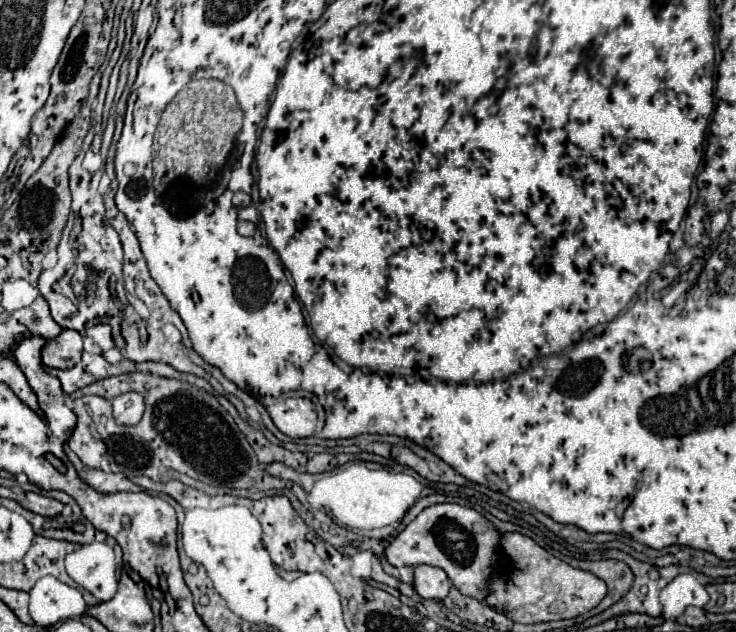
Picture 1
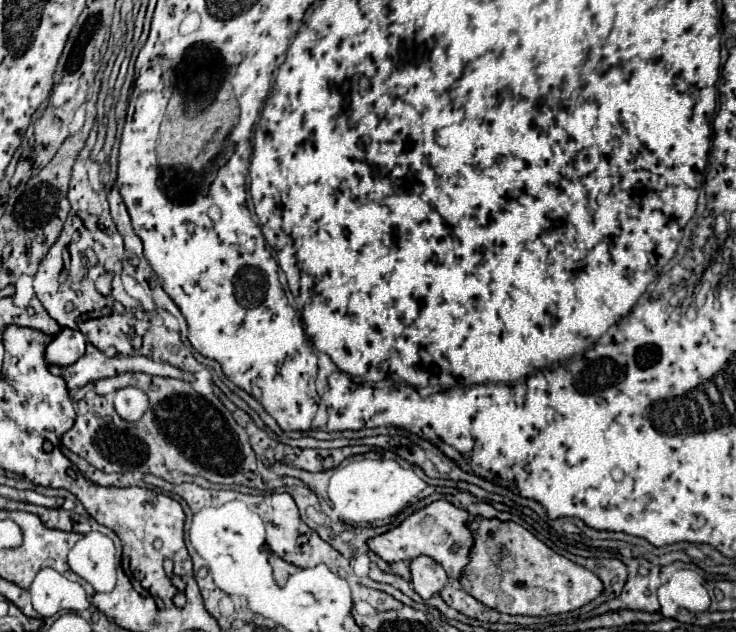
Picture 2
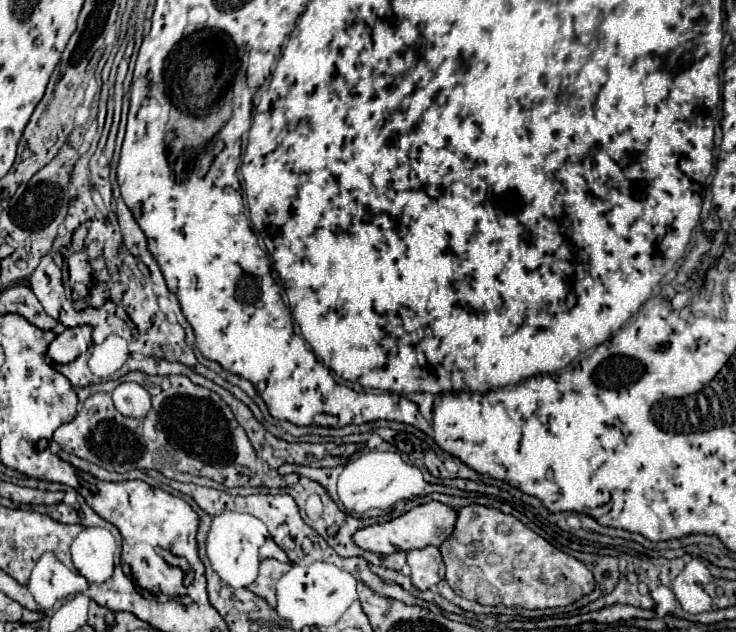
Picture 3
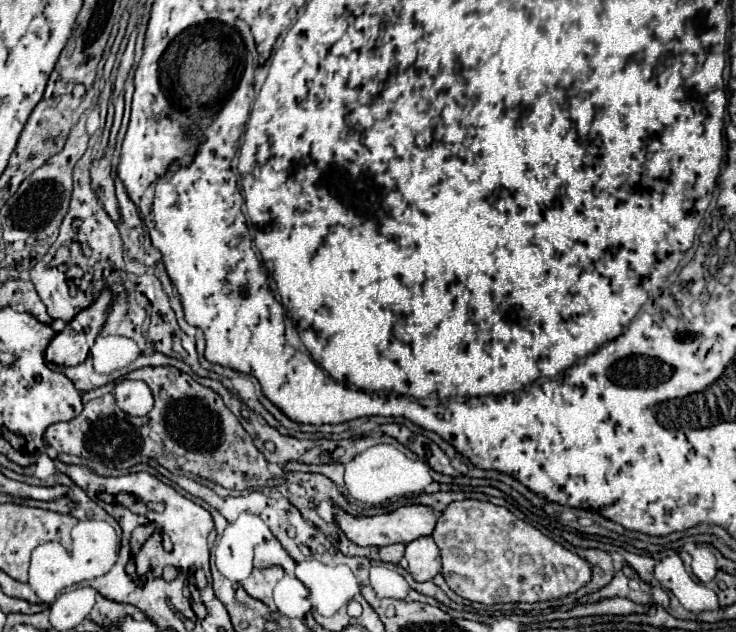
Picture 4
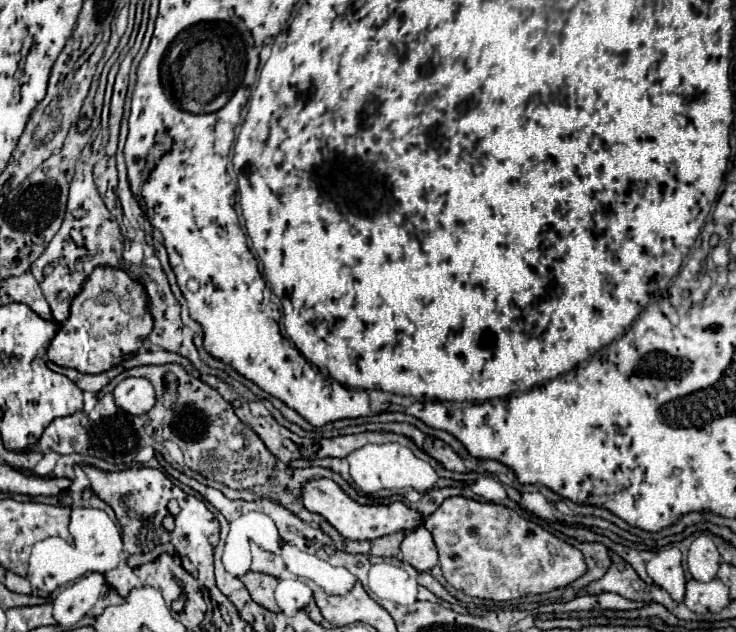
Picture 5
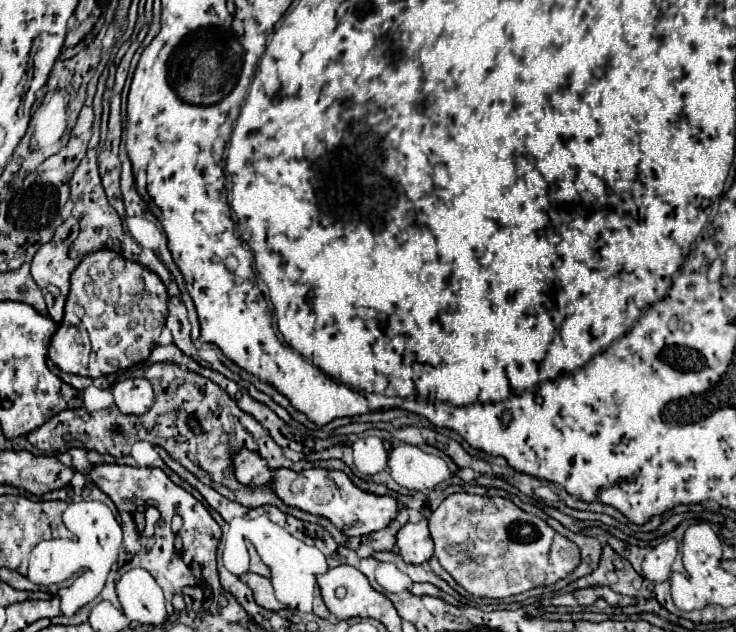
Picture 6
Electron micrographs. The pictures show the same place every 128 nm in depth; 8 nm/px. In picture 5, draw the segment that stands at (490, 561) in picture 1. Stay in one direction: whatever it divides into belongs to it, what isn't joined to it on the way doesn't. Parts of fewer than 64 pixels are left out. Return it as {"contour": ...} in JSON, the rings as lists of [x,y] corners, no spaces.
{"contour":[[[328,478],[310,480],[304,486],[302,502],[310,512],[324,516],[346,540],[376,540],[376,538],[382,538],[386,534],[400,532],[400,530],[414,532],[416,528],[422,526],[422,514],[418,510],[412,510],[402,502],[394,502],[394,504],[388,504],[388,506],[384,506],[384,504],[380,504],[380,506],[360,506],[334,480],[328,480]]]}

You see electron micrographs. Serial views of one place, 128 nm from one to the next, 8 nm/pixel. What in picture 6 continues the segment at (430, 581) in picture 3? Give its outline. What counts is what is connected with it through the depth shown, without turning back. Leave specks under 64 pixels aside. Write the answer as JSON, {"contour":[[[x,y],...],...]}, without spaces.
{"contour":[[[420,520],[418,524],[408,522],[398,532],[398,548],[400,548],[400,556],[408,564],[428,562],[434,554],[434,544],[428,532],[428,522],[426,520]]]}

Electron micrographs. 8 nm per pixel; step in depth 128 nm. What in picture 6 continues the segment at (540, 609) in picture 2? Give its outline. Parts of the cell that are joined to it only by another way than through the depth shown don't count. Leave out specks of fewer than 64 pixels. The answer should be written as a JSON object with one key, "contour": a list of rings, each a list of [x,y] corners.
{"contour":[[[464,492],[452,494],[432,512],[428,522],[436,546],[434,556],[440,560],[442,568],[456,580],[456,584],[460,584],[472,596],[508,598],[536,586],[550,586],[566,578],[580,564],[580,548],[576,548],[576,544],[552,530],[544,520],[520,510],[508,498],[472,496]]]}

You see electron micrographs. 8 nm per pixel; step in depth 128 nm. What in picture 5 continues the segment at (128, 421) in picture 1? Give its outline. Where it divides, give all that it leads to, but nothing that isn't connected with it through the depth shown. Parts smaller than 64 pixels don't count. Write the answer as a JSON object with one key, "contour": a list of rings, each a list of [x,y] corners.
{"contour":[[[126,378],[114,388],[116,406],[128,414],[146,414],[156,398],[154,388],[146,378]]]}

